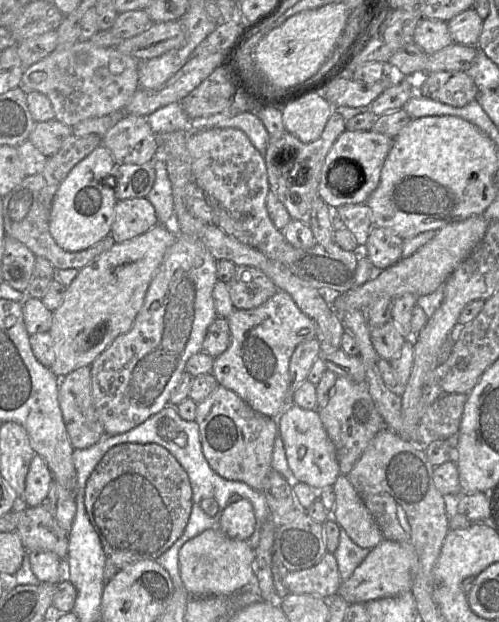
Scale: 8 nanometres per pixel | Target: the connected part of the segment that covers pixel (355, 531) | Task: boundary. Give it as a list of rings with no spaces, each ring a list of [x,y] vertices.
[[[339,474],[333,487],[335,493],[335,506],[334,509],[330,511],[331,518],[346,531],[350,539],[356,545],[361,548],[375,548],[384,539],[382,531],[348,477]]]

